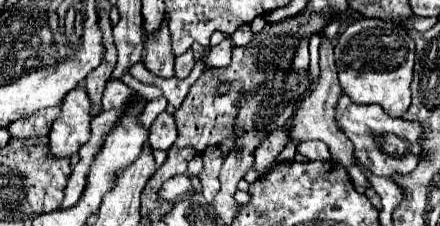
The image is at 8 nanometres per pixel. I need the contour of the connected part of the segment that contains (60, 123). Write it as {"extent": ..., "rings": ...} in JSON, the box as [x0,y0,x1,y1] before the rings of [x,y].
{"extent":[50,88,90,158],"rings":[[[74,88],[62,102],[62,114],[50,130],[50,152],[54,158],[70,158],[78,154],[90,138],[90,98],[82,88]]]}

